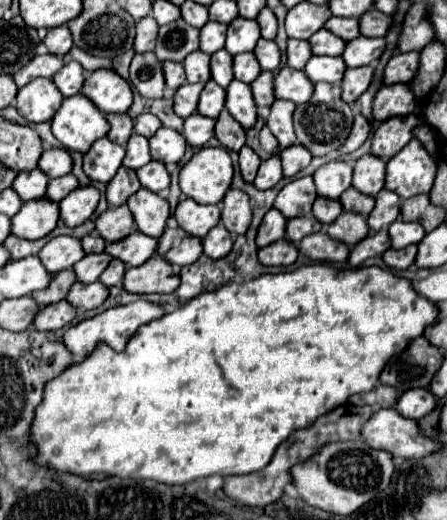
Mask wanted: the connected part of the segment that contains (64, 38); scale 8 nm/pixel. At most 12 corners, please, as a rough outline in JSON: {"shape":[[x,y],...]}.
{"shape":[[66,25],[50,29],[44,45],[54,55],[72,47]]}

